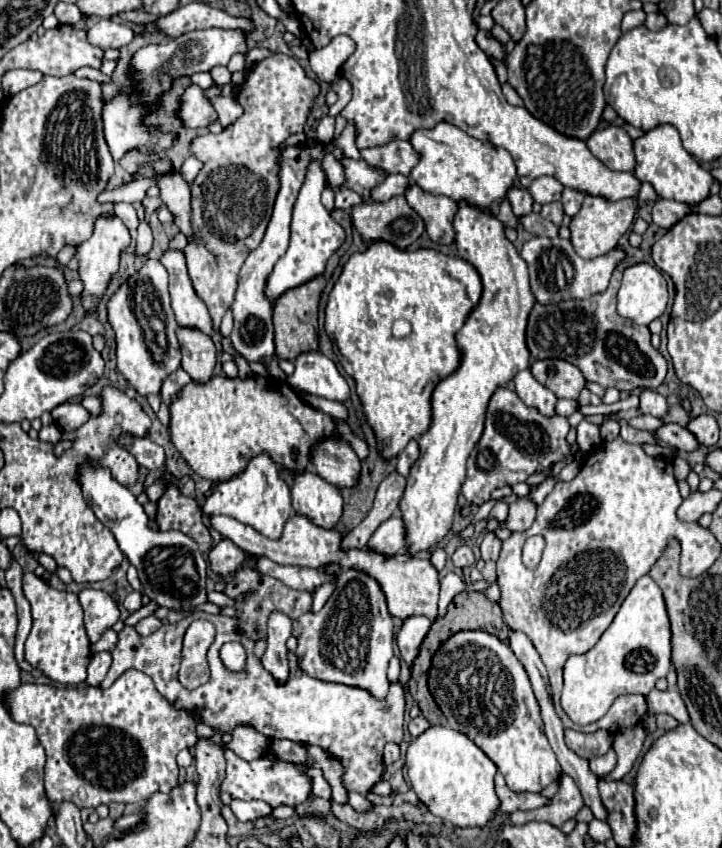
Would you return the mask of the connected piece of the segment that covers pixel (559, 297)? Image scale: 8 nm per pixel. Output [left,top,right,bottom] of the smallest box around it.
[521,237,625,305]

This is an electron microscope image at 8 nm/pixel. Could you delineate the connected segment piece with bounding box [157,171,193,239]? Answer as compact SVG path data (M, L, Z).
M177 173L165 175L159 183L161 187L161 199L169 207L169 211L175 215L175 223L185 233L187 239L193 239L193 227L191 227L191 191L189 183Z

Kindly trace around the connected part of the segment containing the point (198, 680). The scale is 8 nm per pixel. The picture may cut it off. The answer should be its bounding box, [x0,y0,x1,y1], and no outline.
[179,621,215,689]

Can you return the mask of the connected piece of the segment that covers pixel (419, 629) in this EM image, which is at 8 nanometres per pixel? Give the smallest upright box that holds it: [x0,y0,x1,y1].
[397,617,431,667]

